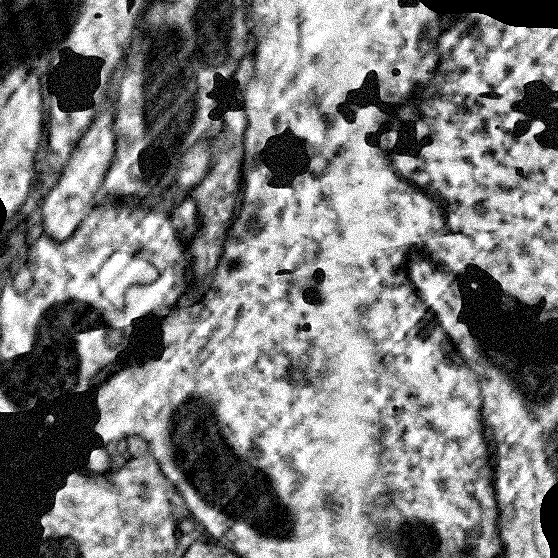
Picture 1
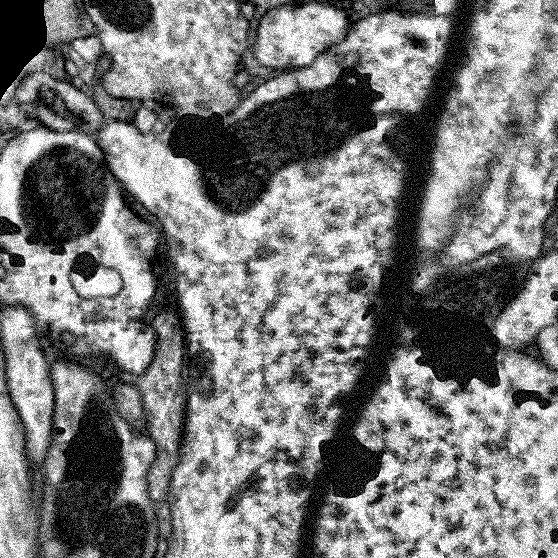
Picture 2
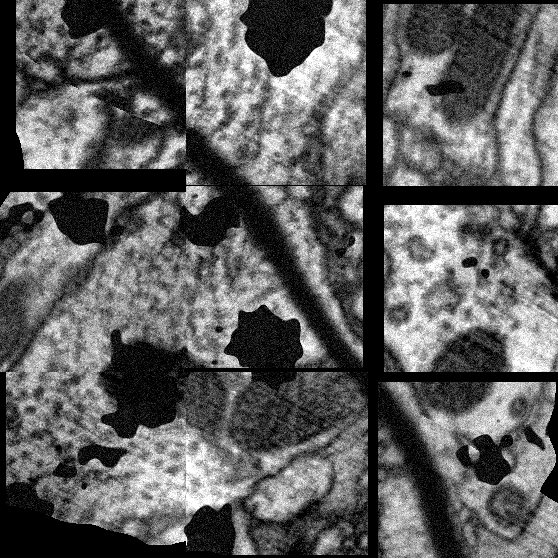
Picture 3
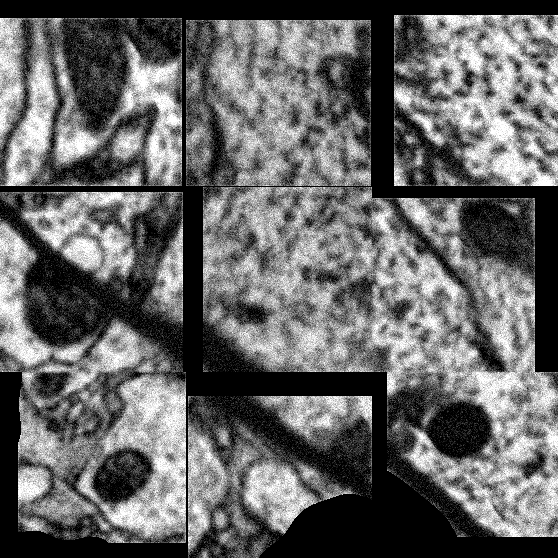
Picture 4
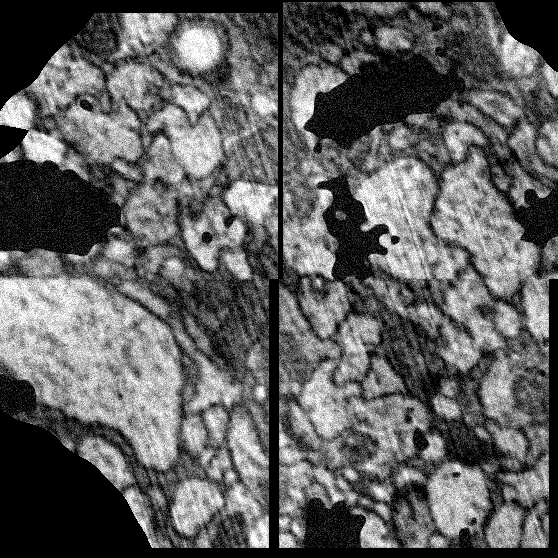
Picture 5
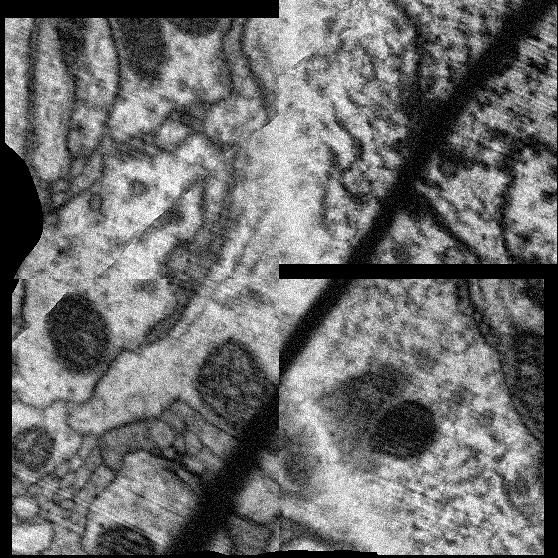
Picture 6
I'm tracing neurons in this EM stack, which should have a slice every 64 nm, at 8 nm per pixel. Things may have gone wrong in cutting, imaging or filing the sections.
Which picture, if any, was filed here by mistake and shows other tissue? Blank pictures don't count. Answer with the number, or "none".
5

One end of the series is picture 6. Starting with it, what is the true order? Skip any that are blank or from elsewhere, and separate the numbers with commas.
6, 3, 4, 2, 1

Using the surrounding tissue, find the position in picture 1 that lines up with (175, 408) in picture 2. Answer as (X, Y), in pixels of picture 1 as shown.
(237, 173)

